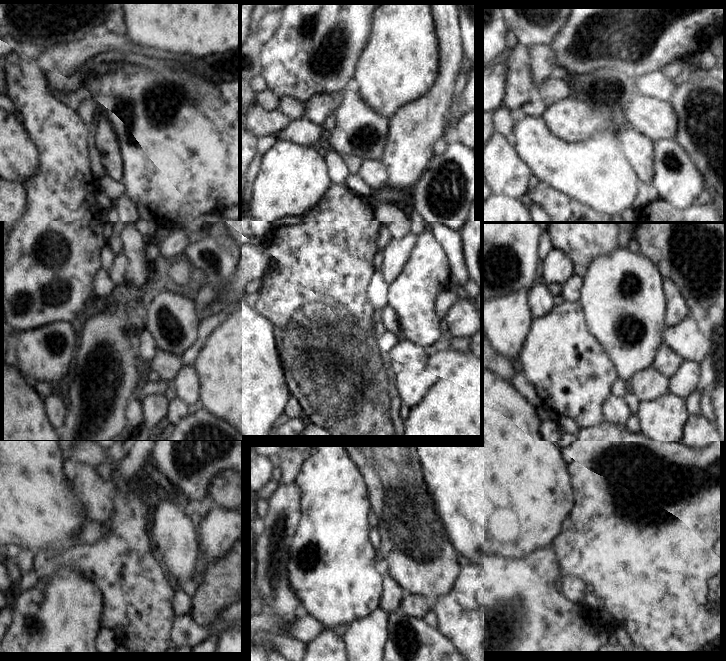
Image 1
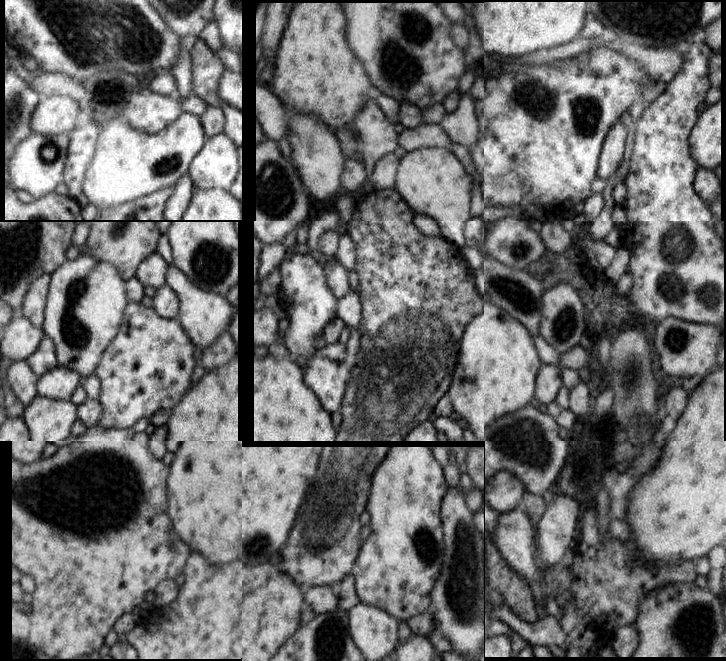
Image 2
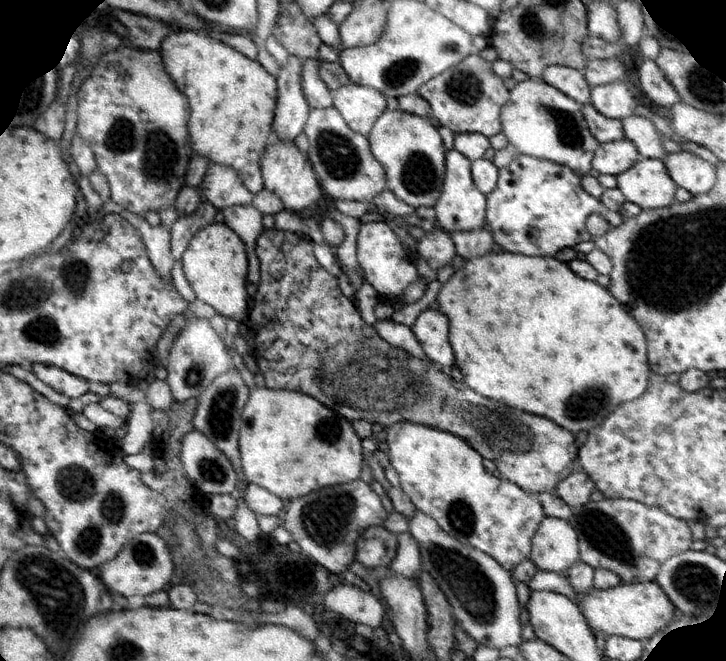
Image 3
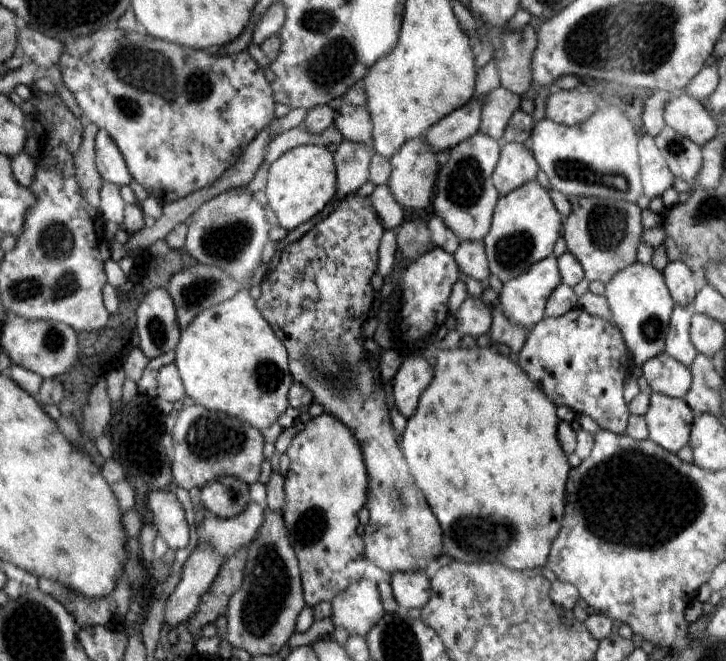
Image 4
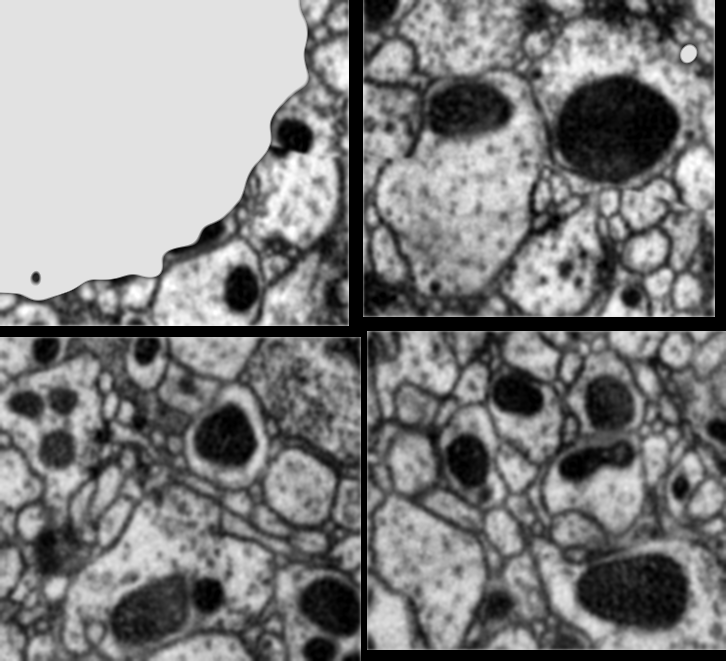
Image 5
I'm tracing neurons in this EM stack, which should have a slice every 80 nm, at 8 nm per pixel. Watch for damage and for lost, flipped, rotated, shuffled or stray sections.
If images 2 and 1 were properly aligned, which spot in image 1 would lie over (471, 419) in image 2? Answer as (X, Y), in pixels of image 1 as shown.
(269, 417)

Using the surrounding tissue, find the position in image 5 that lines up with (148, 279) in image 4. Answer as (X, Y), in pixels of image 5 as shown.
(140, 401)

